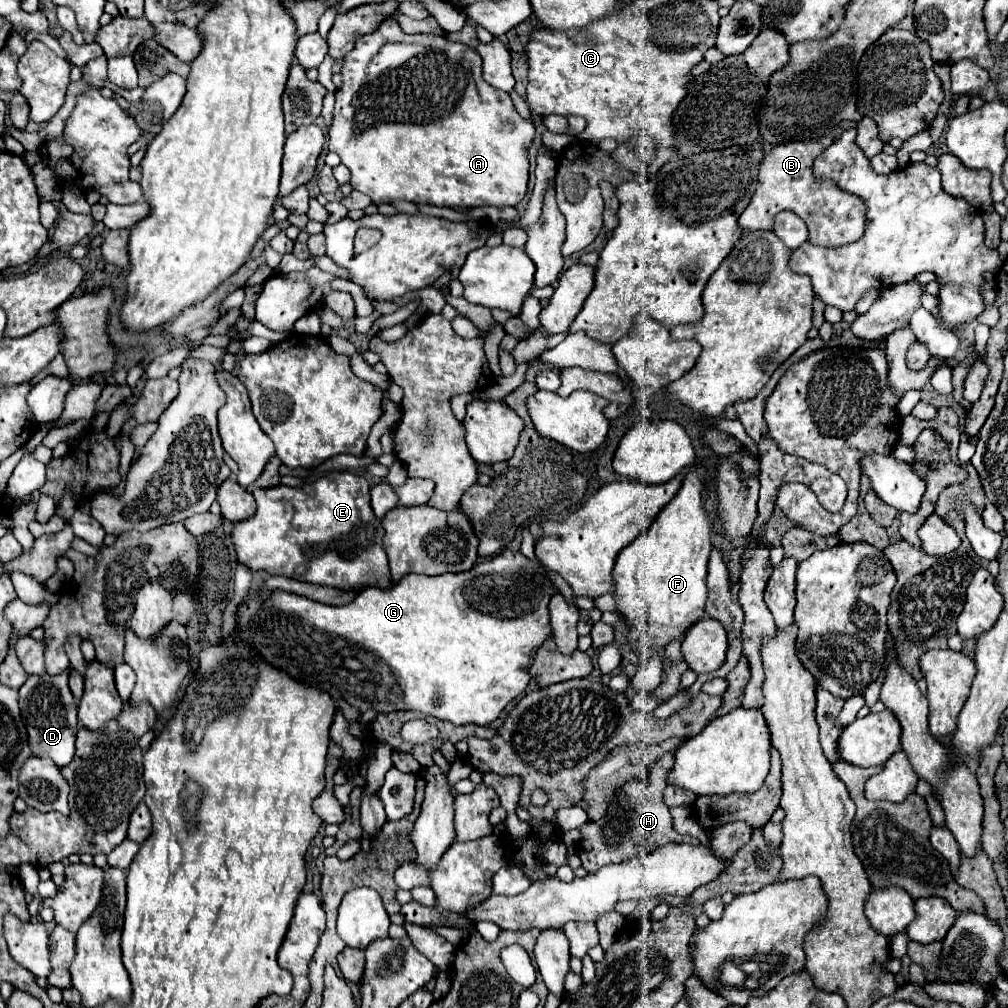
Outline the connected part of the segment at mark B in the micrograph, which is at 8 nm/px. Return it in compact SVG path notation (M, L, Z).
M823 136L817 140L801 140L775 146L761 162L757 190L749 206L739 216L739 226L743 230L771 230L777 212L795 212L809 228L809 242L825 248L843 246L855 242L865 232L865 204L859 196L839 190L831 180L817 180L813 176L815 158L833 142L835 138Z

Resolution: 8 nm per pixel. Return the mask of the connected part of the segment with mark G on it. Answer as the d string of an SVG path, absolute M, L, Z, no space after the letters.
M503 550L501 554L493 556L491 560L483 560L477 562L469 572L461 572L461 574L441 574L441 576L421 576L421 574L409 574L403 576L397 584L393 584L391 590L377 590L377 588L367 588L361 590L361 596L357 596L357 600L353 600L347 606L325 606L319 604L315 600L297 596L297 594L289 594L289 592L273 592L271 598L267 598L265 602L259 600L255 594L249 596L247 602L243 602L239 606L237 612L237 630L235 636L245 638L247 642L251 642L257 652L273 666L281 668L283 672L287 672L289 676L293 676L295 680L315 686L319 690L325 690L327 694L331 694L333 700L345 700L351 706L359 708L361 712L373 708L377 712L397 712L397 710L419 710L423 714L435 716L439 720L447 720L453 724L479 724L479 726L487 726L493 720L499 718L499 714L503 712L503 708L517 698L521 692L525 692L531 674L531 662L533 656L537 654L537 648L553 636L553 628L549 624L549 600L553 594L557 594L557 586L553 584L553 580L549 578L549 574L545 572L543 566L539 566L539 562L529 560L527 556L523 556L521 552L513 552L513 550Z

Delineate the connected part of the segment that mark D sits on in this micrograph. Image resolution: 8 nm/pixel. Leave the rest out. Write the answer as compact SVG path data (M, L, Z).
M67 672L49 676L29 676L19 688L19 708L27 728L27 738L33 756L51 758L59 768L67 766L75 754L75 736L77 736L77 700L69 692Z

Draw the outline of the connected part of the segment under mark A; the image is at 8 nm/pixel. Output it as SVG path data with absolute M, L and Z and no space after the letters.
M431 34L425 36L425 40L419 40L417 44L385 44L385 48L381 50L381 54L389 54L389 56L379 56L379 54L377 54L377 56L371 60L373 70L371 70L371 64L369 64L365 82L363 82L363 86L361 86L353 96L349 96L347 100L343 100L343 98L339 96L341 90L335 92L335 114L333 114L333 126L329 128L327 146L329 146L331 152L337 152L337 154L341 156L341 164L345 164L345 166L351 170L351 186L353 186L355 190L367 194L367 196L373 200L373 204L387 204L389 200L409 200L409 202L423 202L423 204L435 204L435 206L447 206L447 208L473 208L473 206L497 206L497 208L501 208L501 206L517 206L517 204L525 198L525 194L527 194L527 182L529 182L529 158L527 158L527 150L529 150L529 146L531 146L531 142L533 142L535 126L533 126L531 120L521 118L521 116L517 114L517 110L515 110L515 106L513 106L513 100L511 100L511 108L507 110L507 112L509 112L507 118L501 116L499 112L483 112L483 110L479 110L479 108L481 108L481 98L479 98L479 92L477 92L477 90L487 90L487 84L485 84L485 80L483 80L483 76L481 76L481 56L479 56L473 48L469 48L469 46L465 46L465 44L449 42L447 38L441 38L441 40L439 40L439 38L431 36Z

